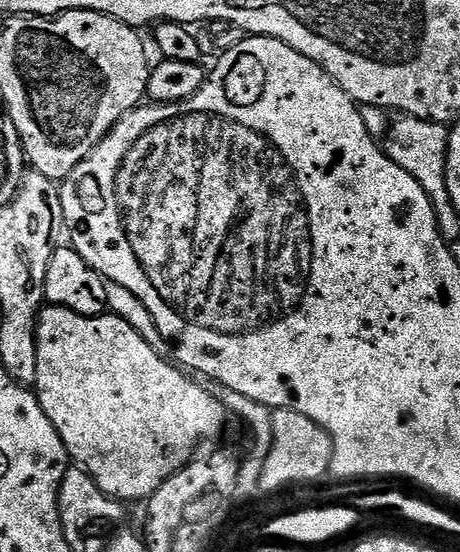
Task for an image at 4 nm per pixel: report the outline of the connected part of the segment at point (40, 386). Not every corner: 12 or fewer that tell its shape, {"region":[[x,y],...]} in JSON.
{"region":[[39,314],[41,410],[104,494],[146,501],[222,399],[114,314]]}

